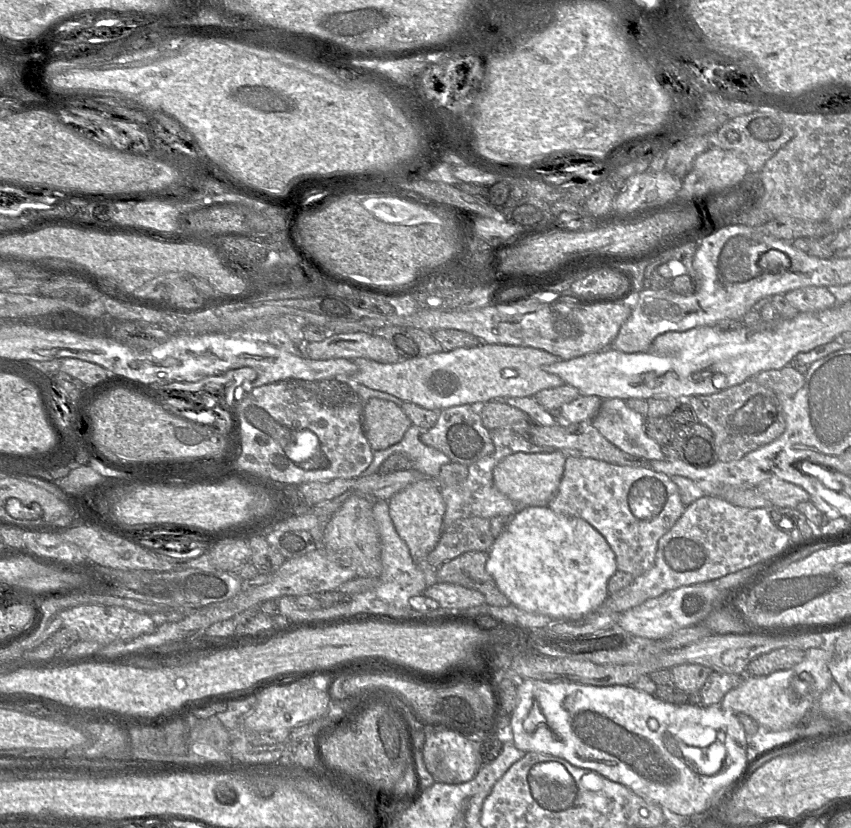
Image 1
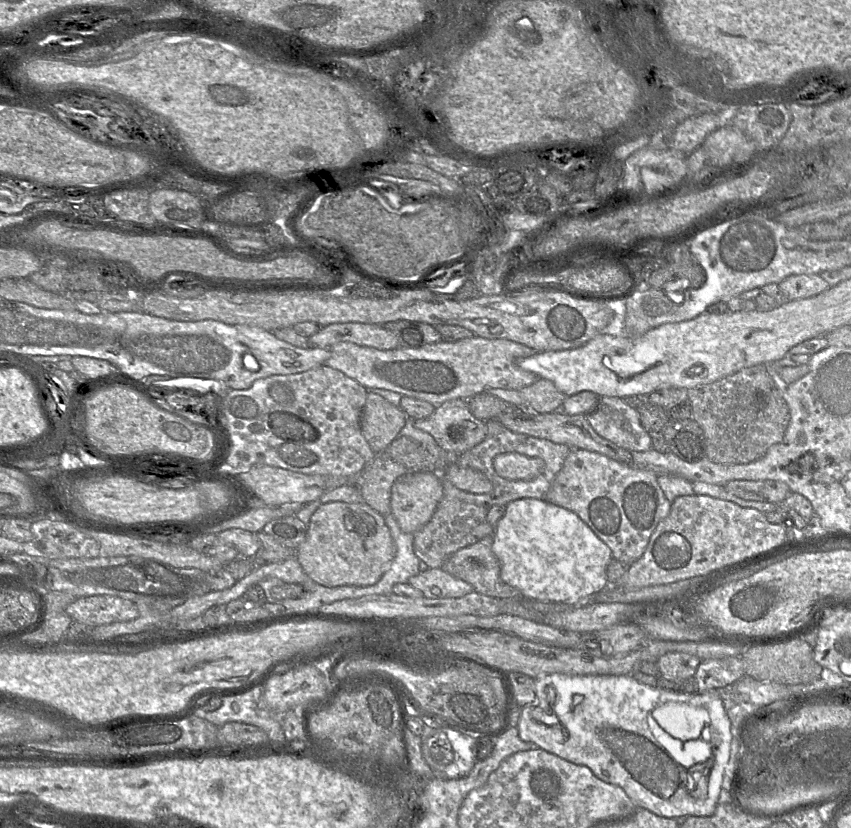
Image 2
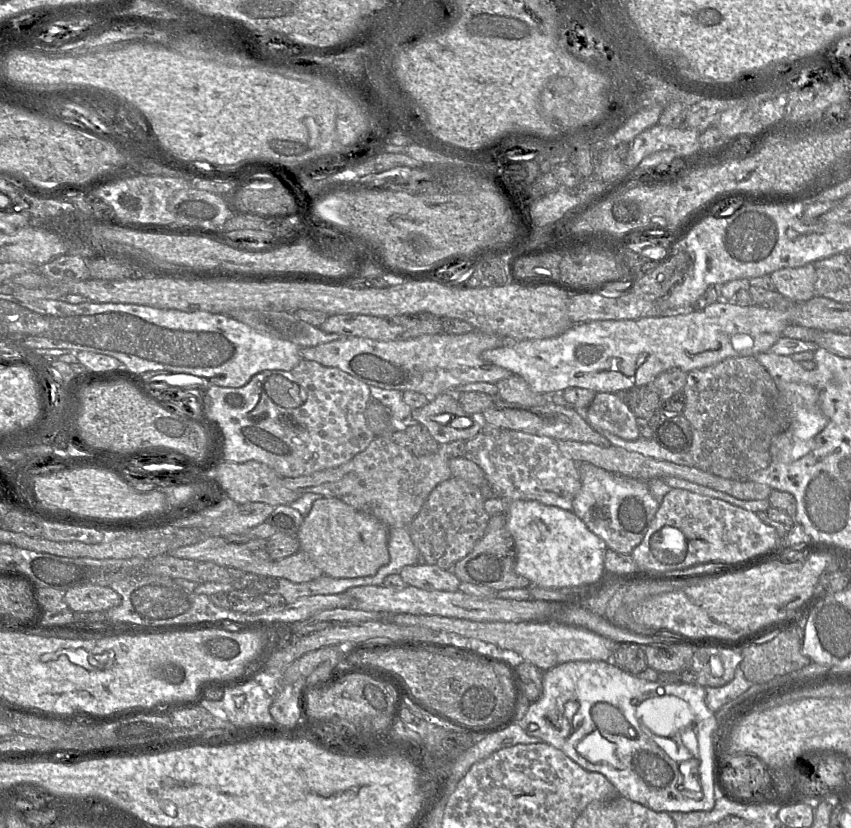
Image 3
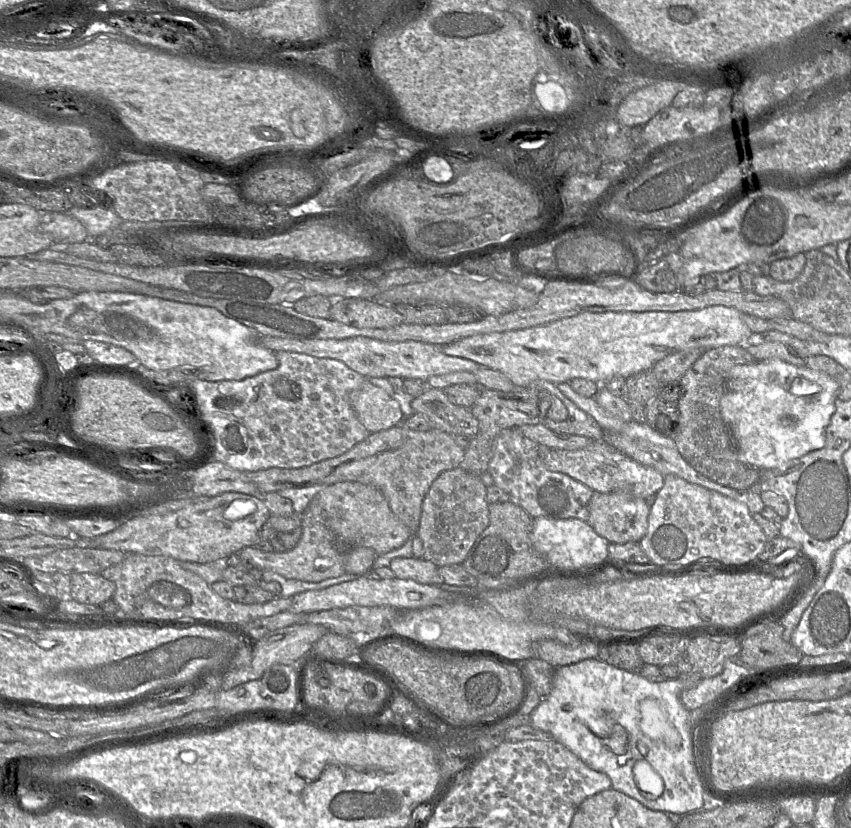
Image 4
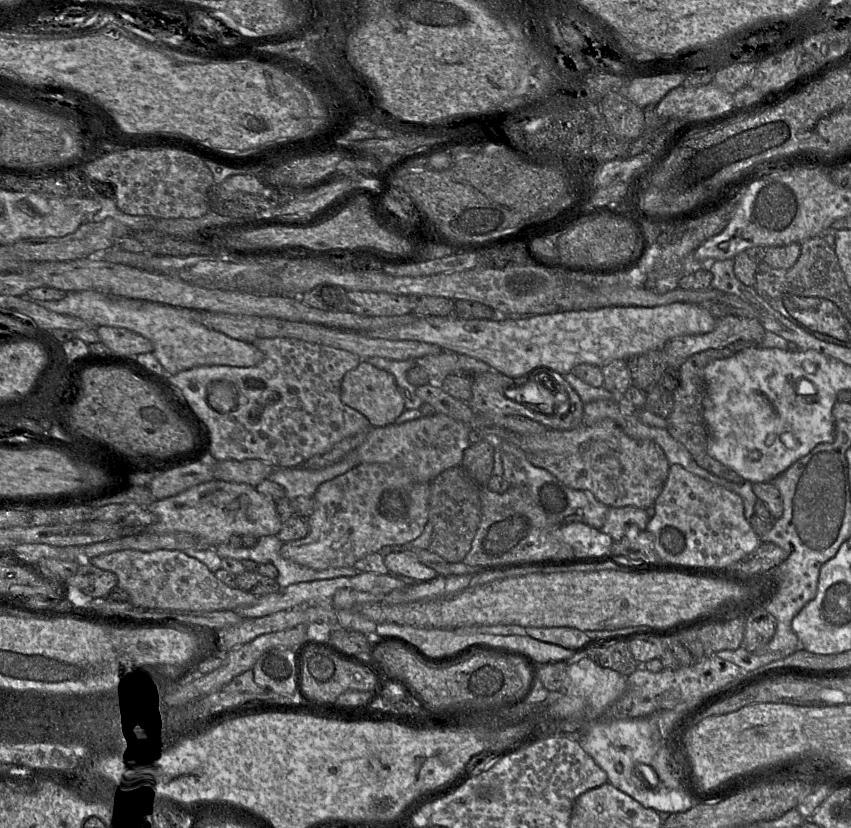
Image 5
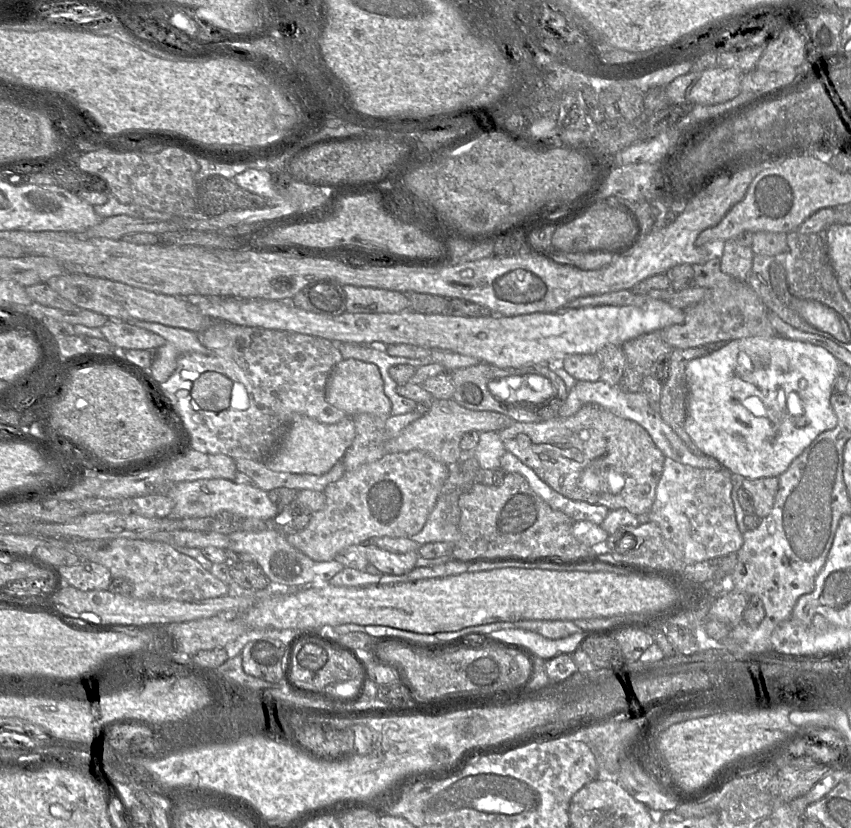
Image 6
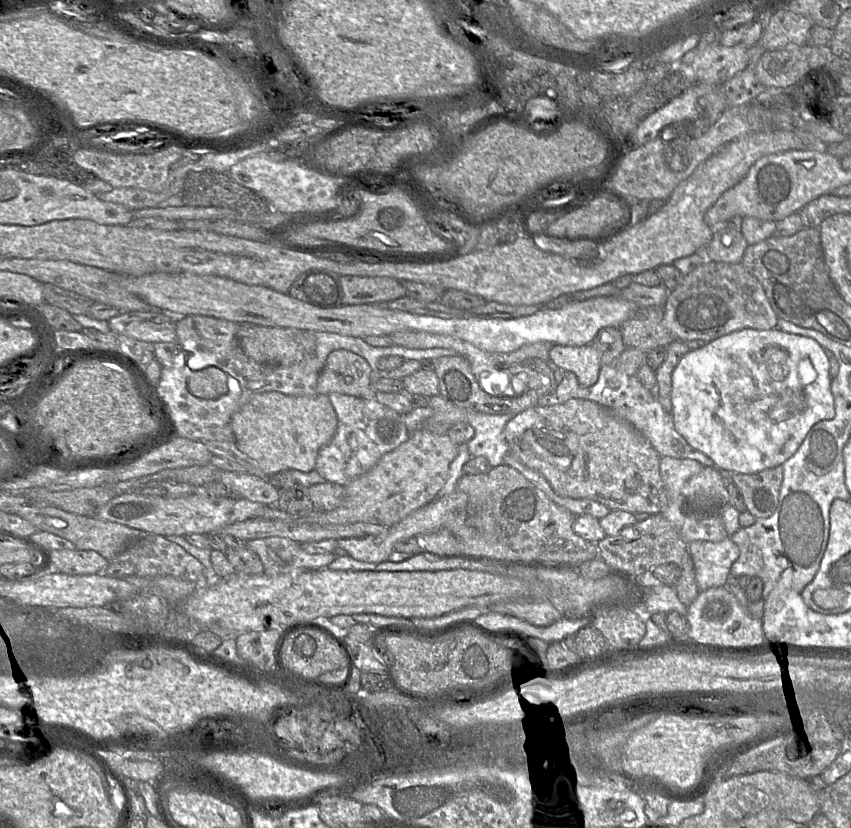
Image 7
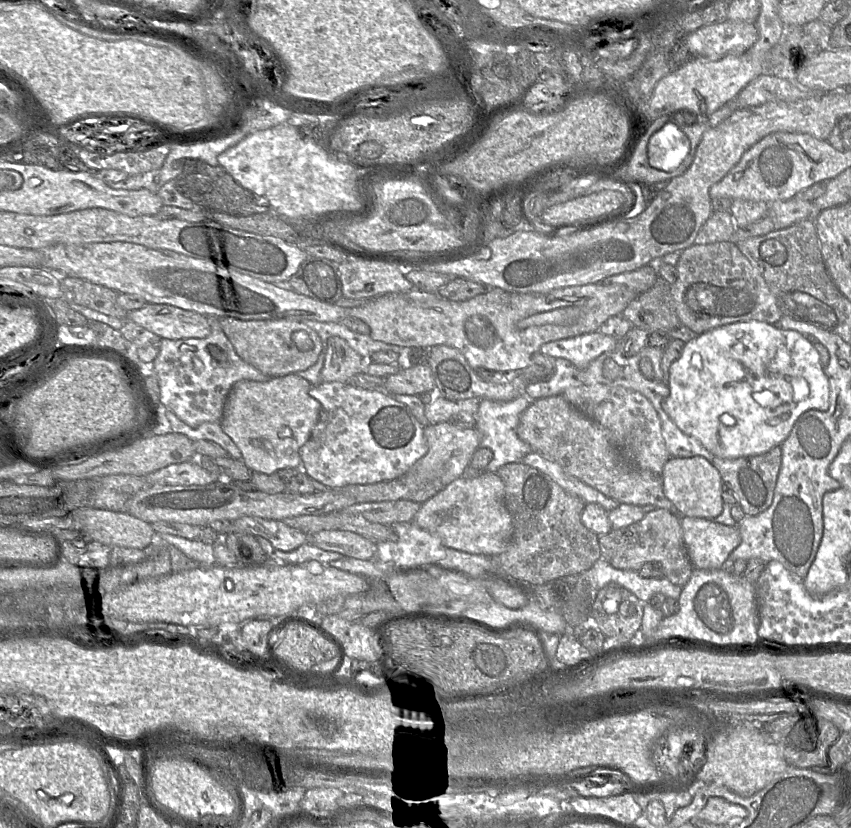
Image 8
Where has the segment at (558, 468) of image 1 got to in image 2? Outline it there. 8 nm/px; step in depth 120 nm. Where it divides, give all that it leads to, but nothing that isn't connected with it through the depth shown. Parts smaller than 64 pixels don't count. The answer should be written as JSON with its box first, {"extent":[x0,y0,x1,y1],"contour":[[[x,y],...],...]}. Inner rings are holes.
{"extent":[493,452,545,480],"contour":[[[511,452],[497,455],[493,466],[496,473],[505,479],[532,480],[544,472],[545,462],[538,457]]]}

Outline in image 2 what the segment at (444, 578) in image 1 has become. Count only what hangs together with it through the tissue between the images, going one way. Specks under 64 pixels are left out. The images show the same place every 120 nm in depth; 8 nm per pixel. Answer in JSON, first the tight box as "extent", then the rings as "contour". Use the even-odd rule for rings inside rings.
{"extent":[442,536,520,598],"contour":[[[493,536],[465,546],[453,553],[442,568],[470,583],[474,590],[497,598],[520,598],[520,591],[505,583],[500,575],[500,563],[492,550]]]}

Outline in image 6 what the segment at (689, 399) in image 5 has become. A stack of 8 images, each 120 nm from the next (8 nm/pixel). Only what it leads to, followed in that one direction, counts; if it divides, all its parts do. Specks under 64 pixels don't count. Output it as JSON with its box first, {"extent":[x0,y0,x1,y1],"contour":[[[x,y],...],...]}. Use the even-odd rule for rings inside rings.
{"extent":[660,347,713,454],"contour":[[[703,347],[673,349],[669,355],[669,377],[663,383],[660,400],[660,414],[662,419],[677,433],[687,447],[696,454],[704,453],[699,450],[685,429],[688,399],[685,370],[691,360],[706,356],[711,352],[713,351],[708,351]]]}

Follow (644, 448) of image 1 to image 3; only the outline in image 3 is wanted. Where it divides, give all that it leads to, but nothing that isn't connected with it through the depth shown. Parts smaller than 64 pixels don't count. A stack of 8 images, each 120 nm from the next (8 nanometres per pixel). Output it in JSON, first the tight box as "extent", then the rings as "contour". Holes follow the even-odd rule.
{"extent":[587,393,640,440],"contour":[[[596,393],[587,410],[587,421],[596,430],[610,432],[624,440],[640,437],[634,413],[615,393]]]}

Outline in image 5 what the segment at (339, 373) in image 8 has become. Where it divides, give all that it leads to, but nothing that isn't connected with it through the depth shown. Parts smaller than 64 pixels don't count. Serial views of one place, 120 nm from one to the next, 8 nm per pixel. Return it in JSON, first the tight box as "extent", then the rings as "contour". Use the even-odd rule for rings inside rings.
{"extent":[340,360,405,428],"contour":[[[361,360],[356,368],[343,376],[340,385],[340,399],[346,406],[363,414],[372,428],[393,424],[405,411],[404,400],[396,386],[394,376],[364,360]]]}

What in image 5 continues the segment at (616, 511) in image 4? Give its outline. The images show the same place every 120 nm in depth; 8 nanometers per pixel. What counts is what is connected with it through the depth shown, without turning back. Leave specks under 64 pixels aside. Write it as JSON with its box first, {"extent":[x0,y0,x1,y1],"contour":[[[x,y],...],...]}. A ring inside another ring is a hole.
{"extent":[600,506,649,541],"contour":[[[636,506],[609,507],[604,525],[600,530],[614,541],[622,539],[629,529],[646,530],[649,517],[645,509]]]}

